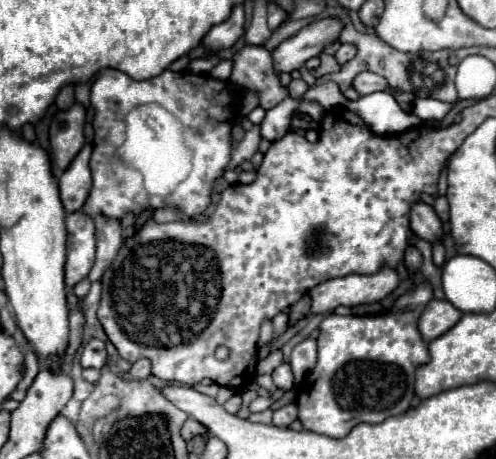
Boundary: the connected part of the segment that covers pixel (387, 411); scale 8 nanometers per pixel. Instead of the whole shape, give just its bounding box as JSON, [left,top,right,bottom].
[299,284,431,438]

